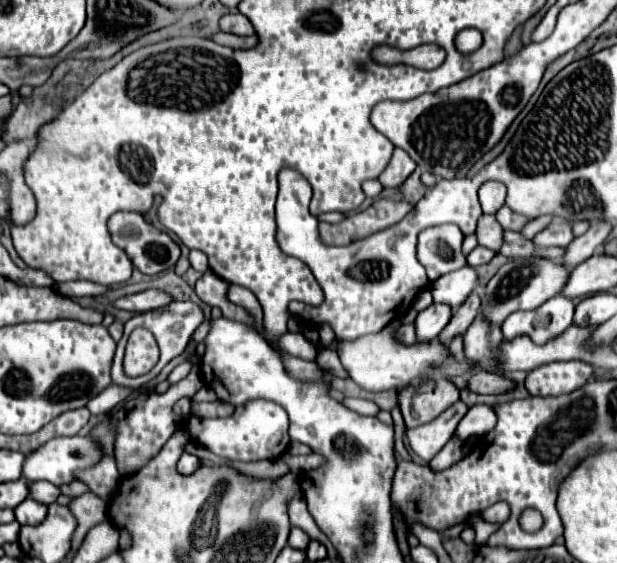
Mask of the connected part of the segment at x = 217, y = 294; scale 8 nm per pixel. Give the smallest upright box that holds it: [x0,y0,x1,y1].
[195,271,253,325]

